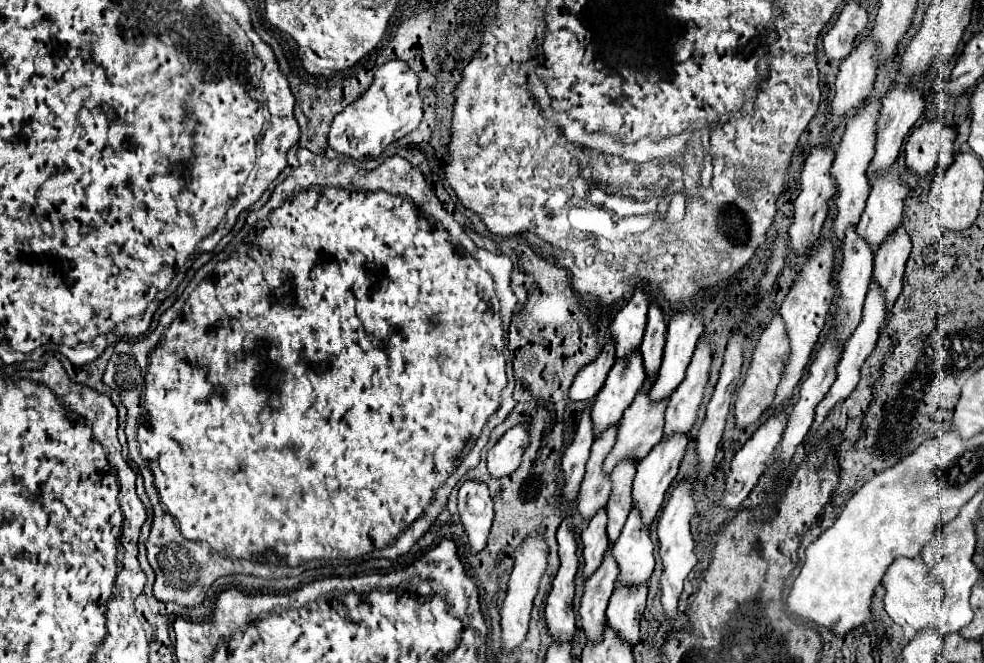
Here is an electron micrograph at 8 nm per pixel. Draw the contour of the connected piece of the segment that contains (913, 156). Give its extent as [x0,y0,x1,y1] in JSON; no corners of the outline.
[905,119,957,175]

